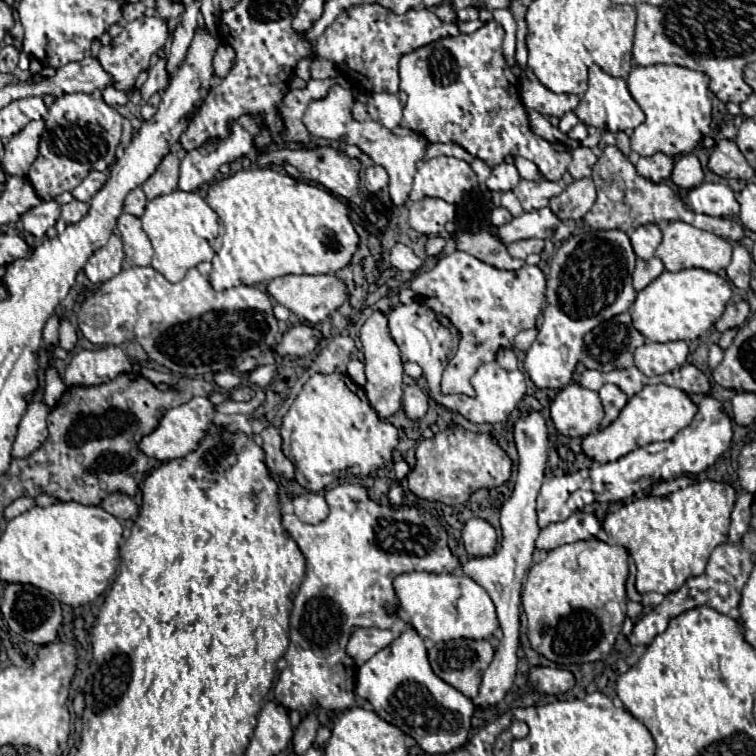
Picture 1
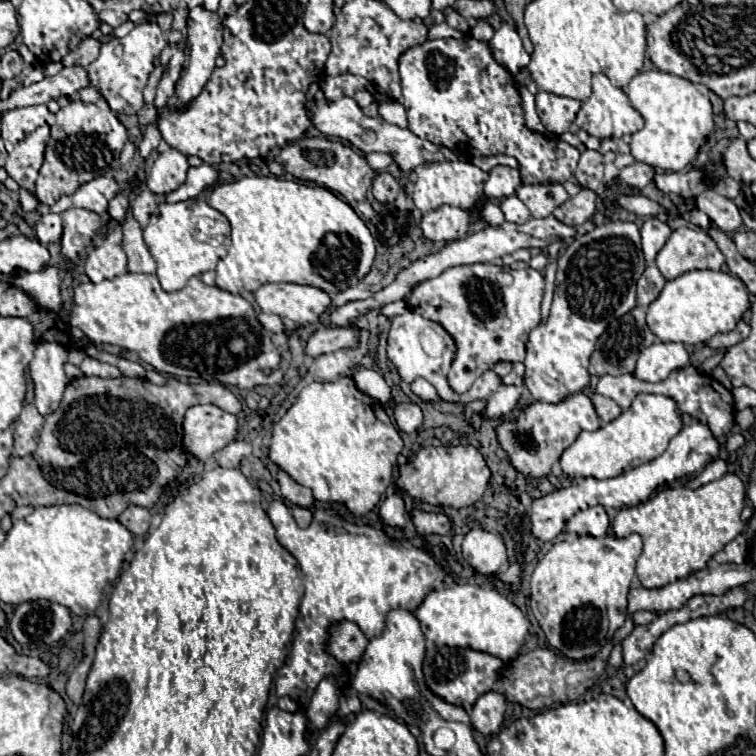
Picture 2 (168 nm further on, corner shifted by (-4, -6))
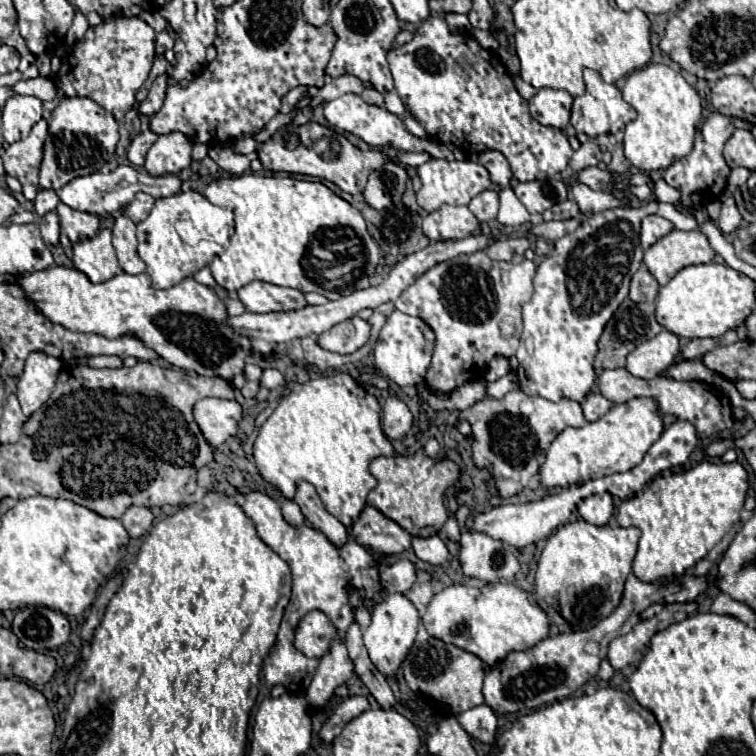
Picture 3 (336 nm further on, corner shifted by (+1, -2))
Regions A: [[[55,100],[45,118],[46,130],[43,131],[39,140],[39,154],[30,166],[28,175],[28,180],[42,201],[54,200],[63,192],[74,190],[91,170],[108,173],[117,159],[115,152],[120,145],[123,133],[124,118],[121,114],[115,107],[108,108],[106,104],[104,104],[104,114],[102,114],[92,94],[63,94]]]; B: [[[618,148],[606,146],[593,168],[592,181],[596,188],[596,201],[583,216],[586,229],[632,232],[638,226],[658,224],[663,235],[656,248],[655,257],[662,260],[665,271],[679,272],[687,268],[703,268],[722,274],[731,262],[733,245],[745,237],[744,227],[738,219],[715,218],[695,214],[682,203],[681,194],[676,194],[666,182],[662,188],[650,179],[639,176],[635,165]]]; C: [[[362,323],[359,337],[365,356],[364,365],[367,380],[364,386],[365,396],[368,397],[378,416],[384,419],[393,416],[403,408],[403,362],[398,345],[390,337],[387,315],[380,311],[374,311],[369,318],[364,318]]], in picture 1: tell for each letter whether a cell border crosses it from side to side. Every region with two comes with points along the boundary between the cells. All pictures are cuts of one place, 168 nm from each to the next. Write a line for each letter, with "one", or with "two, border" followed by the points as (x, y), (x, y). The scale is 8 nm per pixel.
A: one
B: two, border (658, 224), (662, 220), (685, 221), (701, 229), (712, 231), (728, 239), (733, 244)
C: one

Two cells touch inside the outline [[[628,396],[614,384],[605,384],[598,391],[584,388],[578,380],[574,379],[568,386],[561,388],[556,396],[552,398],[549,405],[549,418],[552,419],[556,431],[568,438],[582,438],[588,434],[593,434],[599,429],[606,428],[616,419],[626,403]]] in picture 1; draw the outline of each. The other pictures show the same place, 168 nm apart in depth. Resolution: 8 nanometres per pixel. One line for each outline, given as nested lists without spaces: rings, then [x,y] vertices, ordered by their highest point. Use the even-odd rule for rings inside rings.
[[[574,379],[561,388],[551,401],[547,416],[561,435],[583,439],[599,430],[604,409],[597,391],[584,388]]]
[[[614,384],[603,385],[597,393],[604,409],[604,417],[602,417],[602,422],[599,427],[599,429],[602,429],[606,428],[606,426],[610,425],[610,423],[616,419],[629,399],[628,396]]]

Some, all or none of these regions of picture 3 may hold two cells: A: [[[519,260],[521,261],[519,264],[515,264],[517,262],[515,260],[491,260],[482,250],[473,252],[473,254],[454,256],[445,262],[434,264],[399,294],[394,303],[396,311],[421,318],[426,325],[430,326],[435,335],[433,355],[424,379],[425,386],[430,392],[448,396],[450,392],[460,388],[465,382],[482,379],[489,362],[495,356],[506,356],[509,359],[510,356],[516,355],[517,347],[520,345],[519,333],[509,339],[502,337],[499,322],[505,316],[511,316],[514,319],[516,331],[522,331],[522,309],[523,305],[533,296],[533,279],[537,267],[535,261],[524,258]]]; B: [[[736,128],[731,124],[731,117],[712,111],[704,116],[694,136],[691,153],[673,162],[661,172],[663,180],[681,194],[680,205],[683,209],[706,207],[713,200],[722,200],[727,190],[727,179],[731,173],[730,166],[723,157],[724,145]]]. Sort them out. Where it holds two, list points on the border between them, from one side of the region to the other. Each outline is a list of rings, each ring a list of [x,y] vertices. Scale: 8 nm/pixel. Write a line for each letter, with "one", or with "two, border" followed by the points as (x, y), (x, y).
A: one
B: one

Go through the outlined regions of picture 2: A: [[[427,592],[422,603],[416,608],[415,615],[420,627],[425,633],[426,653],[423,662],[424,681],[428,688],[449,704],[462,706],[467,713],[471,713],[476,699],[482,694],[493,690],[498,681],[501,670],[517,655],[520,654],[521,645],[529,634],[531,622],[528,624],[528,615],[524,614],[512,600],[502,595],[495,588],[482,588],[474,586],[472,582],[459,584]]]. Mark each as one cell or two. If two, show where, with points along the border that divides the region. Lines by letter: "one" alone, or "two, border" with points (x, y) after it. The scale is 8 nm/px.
A: two, border (426, 641), (430, 640), (438, 646), (480, 649), (497, 655), (505, 662)

